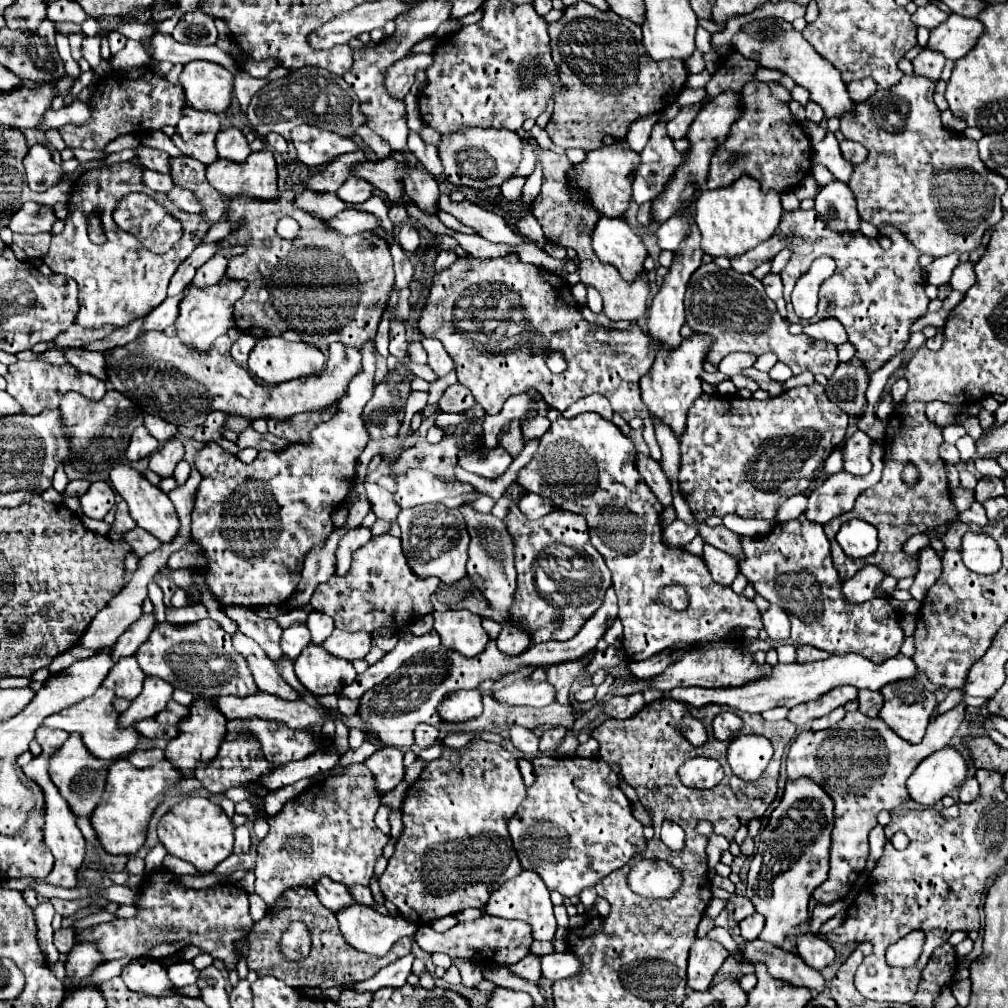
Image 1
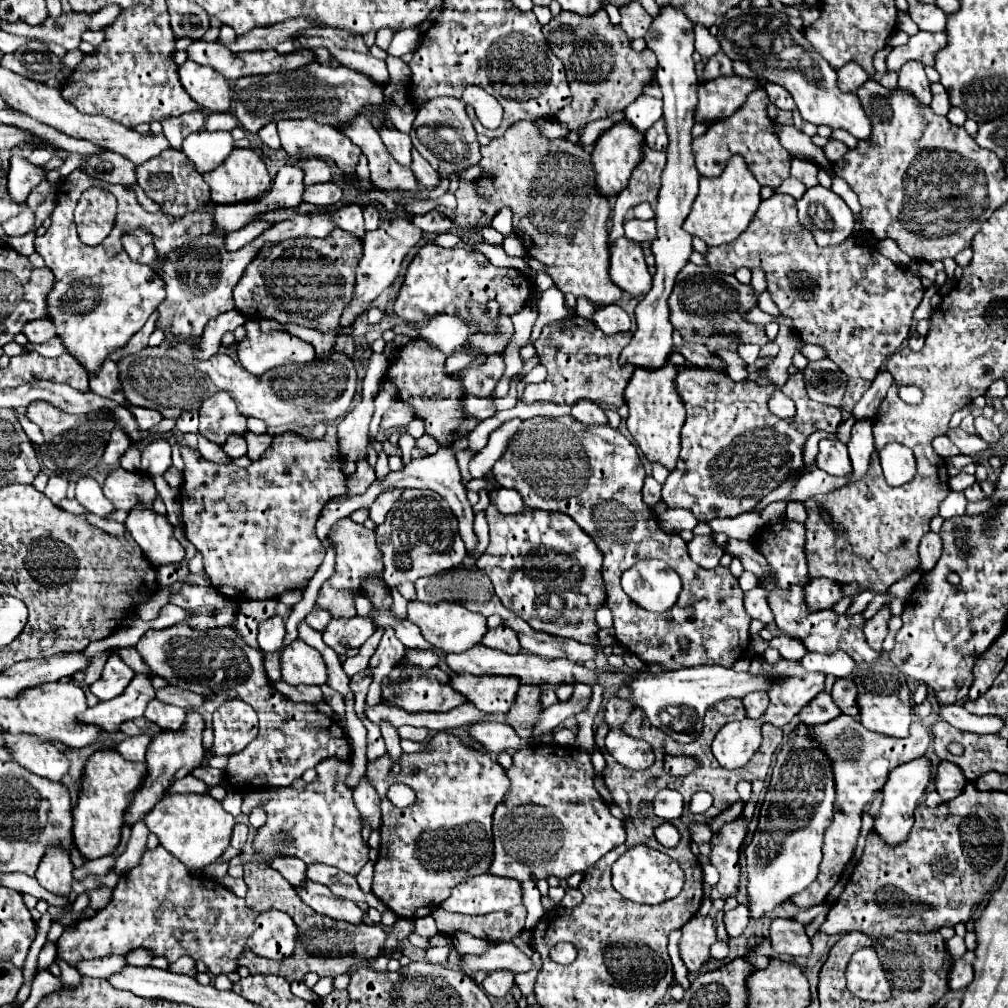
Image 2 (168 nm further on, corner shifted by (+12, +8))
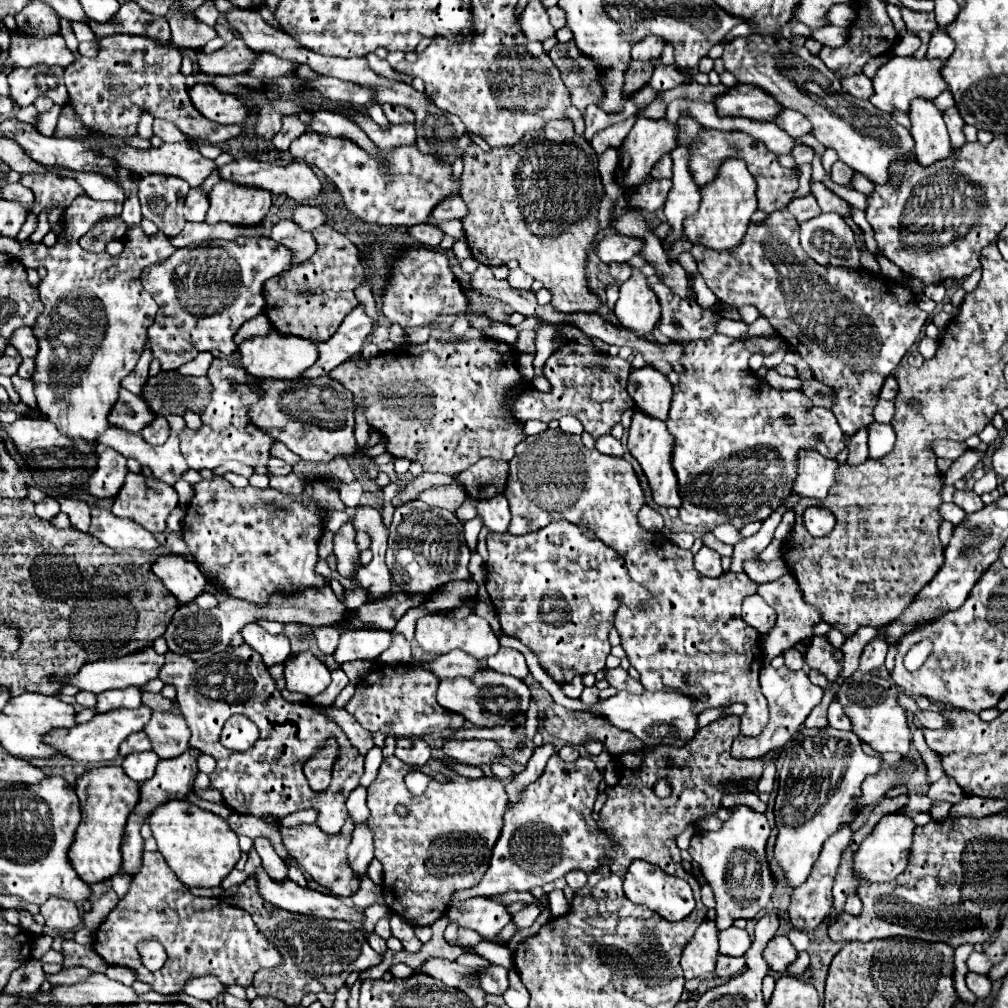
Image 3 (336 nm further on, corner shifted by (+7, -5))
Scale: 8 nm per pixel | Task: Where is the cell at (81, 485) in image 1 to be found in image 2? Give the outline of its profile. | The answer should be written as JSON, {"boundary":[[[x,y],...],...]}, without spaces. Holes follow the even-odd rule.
{"boundary":[[[53,475],[53,477],[49,477],[49,483],[47,483],[47,487],[45,487],[45,497],[47,499],[51,499],[51,503],[59,503],[61,499],[65,499],[65,493],[67,493],[67,481],[63,479],[63,477],[57,477],[57,475]]]}

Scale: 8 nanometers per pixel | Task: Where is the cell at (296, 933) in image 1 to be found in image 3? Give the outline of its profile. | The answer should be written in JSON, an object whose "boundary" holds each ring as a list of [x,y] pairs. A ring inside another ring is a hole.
{"boundary":[[[144,852],[142,866],[140,866],[138,874],[134,874],[130,890],[116,904],[116,908],[110,910],[106,920],[96,930],[94,950],[110,966],[128,966],[128,968],[136,970],[138,980],[148,982],[152,986],[152,990],[160,992],[160,994],[182,992],[182,986],[184,986],[184,982],[188,978],[202,976],[202,974],[216,976],[224,986],[230,986],[230,984],[248,986],[248,984],[252,984],[254,972],[258,972],[260,968],[276,968],[276,966],[280,966],[284,962],[278,948],[264,936],[264,932],[260,932],[256,928],[256,924],[252,922],[252,916],[248,912],[228,904],[222,898],[194,896],[190,892],[190,888],[184,886],[174,876],[172,868],[168,868],[168,864],[166,864],[166,860],[164,860],[164,856],[160,852]],[[150,938],[158,940],[164,946],[166,954],[168,954],[168,960],[156,972],[150,972],[148,968],[144,968],[144,964],[140,962],[140,952],[138,952],[138,944],[144,942],[144,940],[150,940]]]}

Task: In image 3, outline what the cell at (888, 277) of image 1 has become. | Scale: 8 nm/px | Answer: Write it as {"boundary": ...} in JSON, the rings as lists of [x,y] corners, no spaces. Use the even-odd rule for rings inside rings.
{"boundary":[[[788,208],[772,212],[764,222],[750,224],[740,248],[732,252],[716,252],[700,244],[690,252],[698,262],[698,272],[706,280],[706,286],[716,294],[720,302],[736,308],[744,304],[756,306],[760,314],[768,318],[774,330],[788,342],[788,346],[802,354],[802,358],[812,368],[814,378],[836,390],[838,400],[832,412],[846,436],[852,436],[860,426],[870,426],[874,422],[872,412],[884,380],[896,370],[902,356],[916,342],[928,316],[918,308],[916,298],[906,286],[892,282],[880,274],[872,274],[864,268],[832,268],[816,264],[800,248],[798,222]]]}

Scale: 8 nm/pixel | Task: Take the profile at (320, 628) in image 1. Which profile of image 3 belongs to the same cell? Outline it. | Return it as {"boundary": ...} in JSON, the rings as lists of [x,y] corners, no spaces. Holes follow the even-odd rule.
{"boundary":[[[316,626],[314,628],[314,638],[318,642],[318,648],[324,654],[334,654],[334,650],[338,646],[338,636],[340,636],[340,632],[336,632],[336,628],[332,628],[332,626]]]}

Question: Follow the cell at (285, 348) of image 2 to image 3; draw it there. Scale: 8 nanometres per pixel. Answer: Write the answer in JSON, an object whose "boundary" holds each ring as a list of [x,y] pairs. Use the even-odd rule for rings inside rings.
{"boundary":[[[272,330],[268,336],[256,336],[256,338],[244,340],[238,352],[240,352],[240,362],[244,370],[254,378],[282,378],[282,380],[298,378],[318,360],[318,350],[310,340],[298,338],[298,336],[284,338],[276,330]]]}

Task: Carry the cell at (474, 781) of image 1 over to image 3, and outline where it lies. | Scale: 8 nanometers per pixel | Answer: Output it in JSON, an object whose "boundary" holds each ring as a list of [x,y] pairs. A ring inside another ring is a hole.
{"boundary":[[[396,756],[384,758],[384,762],[382,762],[382,766],[380,766],[380,770],[378,770],[376,780],[368,786],[368,808],[370,808],[368,824],[370,824],[372,832],[374,832],[374,856],[376,856],[376,858],[382,862],[382,866],[384,866],[384,902],[386,902],[388,910],[390,910],[392,914],[398,914],[400,918],[404,918],[404,920],[410,922],[412,926],[432,926],[432,924],[434,924],[438,918],[442,918],[444,912],[448,910],[454,892],[476,886],[476,884],[482,880],[484,872],[488,870],[488,860],[492,858],[492,848],[494,848],[494,844],[496,844],[496,840],[498,840],[498,836],[500,836],[500,830],[502,830],[502,816],[504,816],[504,810],[506,810],[506,806],[508,806],[508,796],[506,796],[504,784],[502,784],[496,776],[482,776],[482,778],[478,778],[478,780],[470,780],[470,778],[462,778],[462,776],[454,774],[454,772],[448,770],[448,768],[444,768],[444,776],[448,778],[446,784],[434,780],[434,782],[428,784],[428,790],[426,790],[422,796],[414,796],[414,794],[410,794],[408,788],[404,786],[404,772],[410,772],[410,770],[414,770],[414,768],[412,768],[410,764],[404,764],[404,762],[398,760]],[[396,804],[404,804],[404,806],[410,810],[410,814],[408,814],[406,818],[400,818],[400,816],[396,814],[396,810],[394,810]]]}

